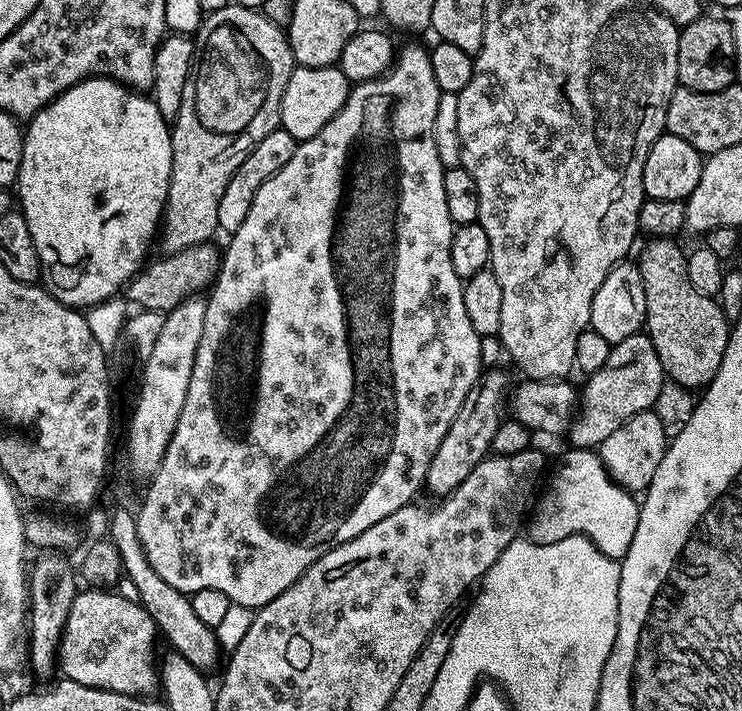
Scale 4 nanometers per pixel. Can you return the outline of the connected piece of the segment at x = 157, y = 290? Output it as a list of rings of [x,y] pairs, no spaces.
[[[215,243],[195,244],[193,248],[187,248],[181,252],[173,252],[165,255],[165,260],[156,260],[152,265],[141,267],[140,271],[128,281],[126,293],[136,304],[141,304],[141,309],[157,314],[167,313],[169,310],[176,310],[181,307],[199,288],[207,289],[215,281],[216,273],[220,271],[220,261],[222,259],[221,249],[215,248]]]

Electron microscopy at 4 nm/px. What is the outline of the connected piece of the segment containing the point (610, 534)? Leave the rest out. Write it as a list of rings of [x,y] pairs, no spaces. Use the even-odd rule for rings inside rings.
[[[569,447],[556,473],[539,493],[526,520],[527,539],[535,544],[553,544],[567,536],[584,536],[602,554],[617,562],[624,559],[640,517],[637,497],[609,476],[599,455],[587,448]]]

